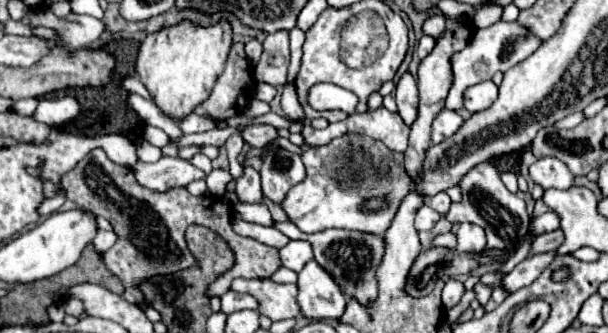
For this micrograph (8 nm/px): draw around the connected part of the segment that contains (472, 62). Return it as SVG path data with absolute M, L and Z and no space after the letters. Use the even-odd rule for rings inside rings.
M496 22L490 28L476 30L474 40L470 40L468 46L460 54L454 54L450 60L454 82L452 82L450 94L446 97L446 108L448 110L460 110L466 88L470 88L478 82L484 82L484 80L492 80L492 76L496 72L510 70L512 66L516 66L518 62L528 58L540 44L542 42L538 38L530 36L528 30L522 28L518 22Z

